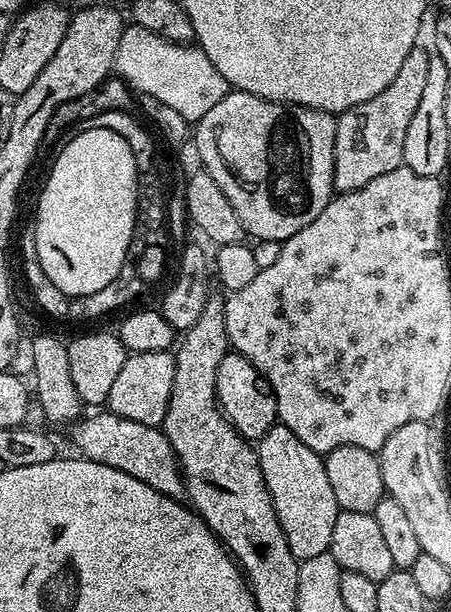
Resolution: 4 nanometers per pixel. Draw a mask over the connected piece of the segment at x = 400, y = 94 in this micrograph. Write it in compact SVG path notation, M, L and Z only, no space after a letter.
M418 45L407 53L399 73L391 77L391 85L387 85L383 93L336 116L334 192L363 189L367 181L375 181L375 177L383 177L383 173L391 173L391 169L404 164L403 141L407 137L407 125L411 125L411 116L423 98L423 84L427 82L430 52L423 47Z

